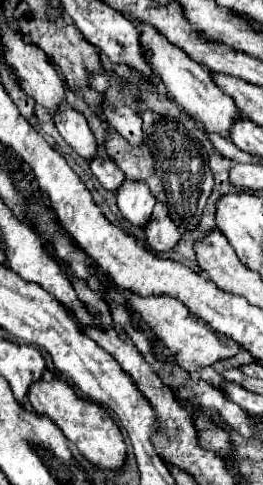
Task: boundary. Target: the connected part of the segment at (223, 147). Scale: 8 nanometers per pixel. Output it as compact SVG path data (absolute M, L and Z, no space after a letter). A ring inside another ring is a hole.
M209 134L209 138L211 138L215 150L217 150L221 156L225 156L225 158L237 162L237 154L239 154L239 150L237 150L237 146L235 146L231 140L225 140L225 138L217 136L217 134Z

